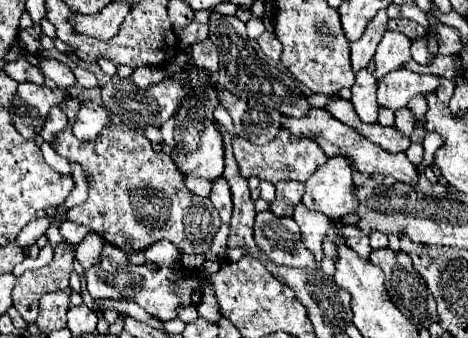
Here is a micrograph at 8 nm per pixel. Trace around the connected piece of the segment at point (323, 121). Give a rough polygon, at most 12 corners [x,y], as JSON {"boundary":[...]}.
{"boundary":[[325,109],[307,119],[283,117],[299,137],[315,137],[327,157],[349,153],[361,173],[415,185],[417,167],[333,119]]}

